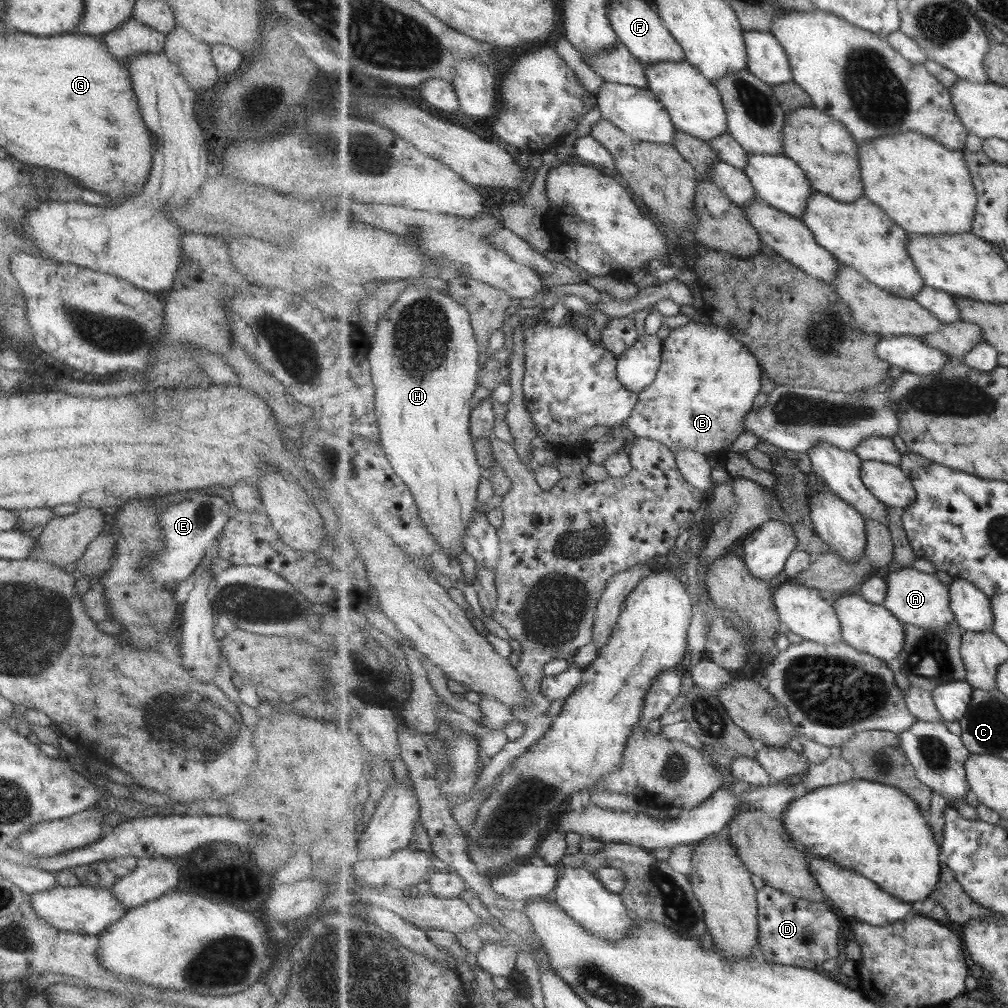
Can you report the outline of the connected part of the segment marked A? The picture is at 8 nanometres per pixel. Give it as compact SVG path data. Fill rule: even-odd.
M911 568L891 571L886 576L889 590L887 600L882 604L903 623L917 627L948 629L956 616L951 610L950 587L945 586L933 573L925 573Z

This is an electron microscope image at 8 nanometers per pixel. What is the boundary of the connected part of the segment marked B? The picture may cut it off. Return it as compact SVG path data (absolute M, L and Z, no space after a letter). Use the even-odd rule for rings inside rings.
M689 322L672 329L661 348L661 366L655 380L645 390L637 393L639 400L627 418L625 426L638 437L666 444L674 453L693 450L704 455L723 452L746 432L747 417L753 411L755 398L761 392L761 364L745 344L735 340L727 330L715 326L697 326Z

